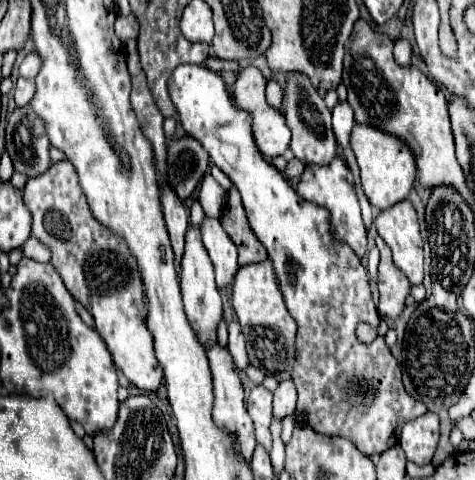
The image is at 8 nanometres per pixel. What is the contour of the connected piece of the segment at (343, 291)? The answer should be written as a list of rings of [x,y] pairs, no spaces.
[[[180,65],[170,77],[170,97],[186,133],[204,145],[212,163],[220,167],[240,191],[252,231],[268,249],[286,307],[298,323],[296,365],[292,371],[292,381],[298,389],[298,411],[306,413],[312,429],[322,435],[350,439],[364,455],[384,453],[386,449],[394,447],[398,443],[398,429],[406,421],[418,419],[428,409],[424,409],[422,403],[406,393],[402,385],[402,371],[384,343],[384,337],[376,337],[372,343],[358,341],[358,323],[368,323],[372,327],[378,327],[380,323],[378,309],[370,295],[366,267],[356,253],[344,245],[344,241],[332,239],[328,211],[300,199],[284,175],[256,149],[256,139],[252,137],[252,115],[232,101],[232,95],[220,73],[210,71],[204,65]]]

